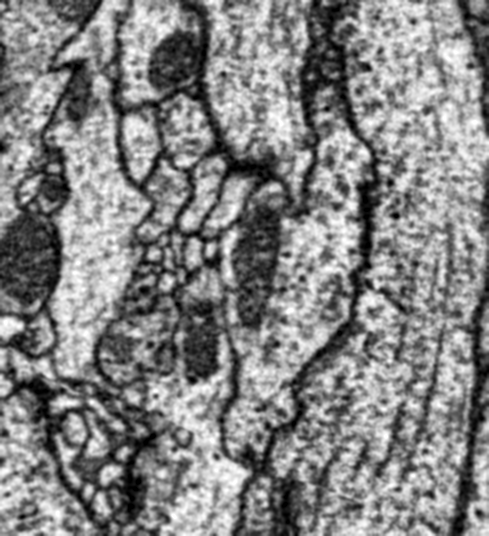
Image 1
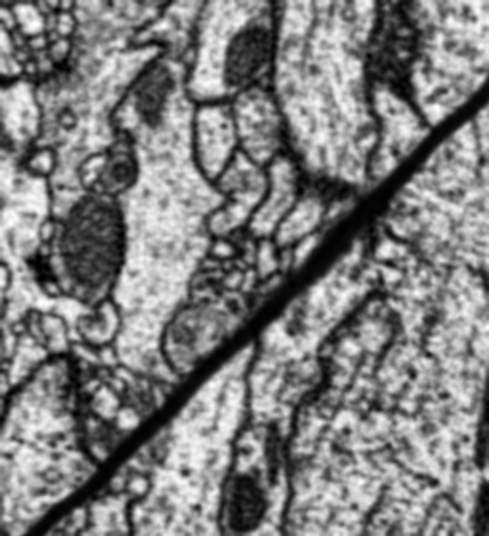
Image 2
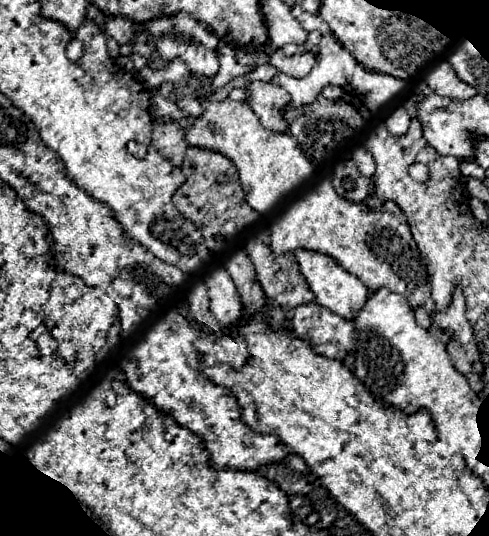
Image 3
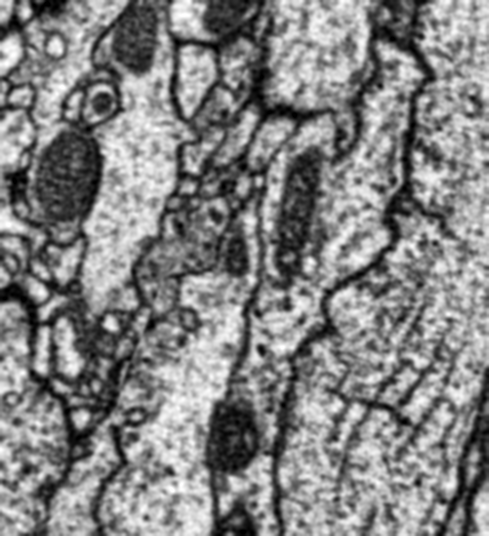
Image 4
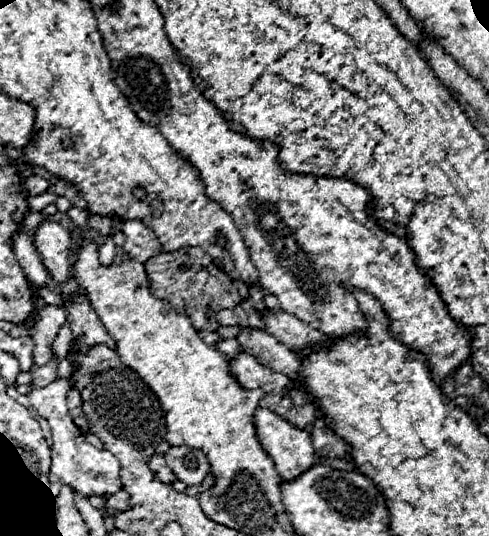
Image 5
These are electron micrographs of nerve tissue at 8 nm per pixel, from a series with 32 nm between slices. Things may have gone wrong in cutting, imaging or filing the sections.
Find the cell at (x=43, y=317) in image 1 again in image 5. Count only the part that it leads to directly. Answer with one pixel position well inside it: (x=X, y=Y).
(x=88, y=330)

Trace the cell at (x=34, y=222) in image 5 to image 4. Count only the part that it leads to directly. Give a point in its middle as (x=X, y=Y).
(x=59, y=387)

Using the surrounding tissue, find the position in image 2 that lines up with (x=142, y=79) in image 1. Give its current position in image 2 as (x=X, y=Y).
(x=218, y=68)

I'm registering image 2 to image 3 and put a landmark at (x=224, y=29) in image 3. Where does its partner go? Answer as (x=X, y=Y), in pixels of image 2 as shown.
(x=65, y=404)

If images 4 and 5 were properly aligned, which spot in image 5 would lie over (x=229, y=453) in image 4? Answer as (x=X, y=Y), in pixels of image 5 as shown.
(x=133, y=70)

